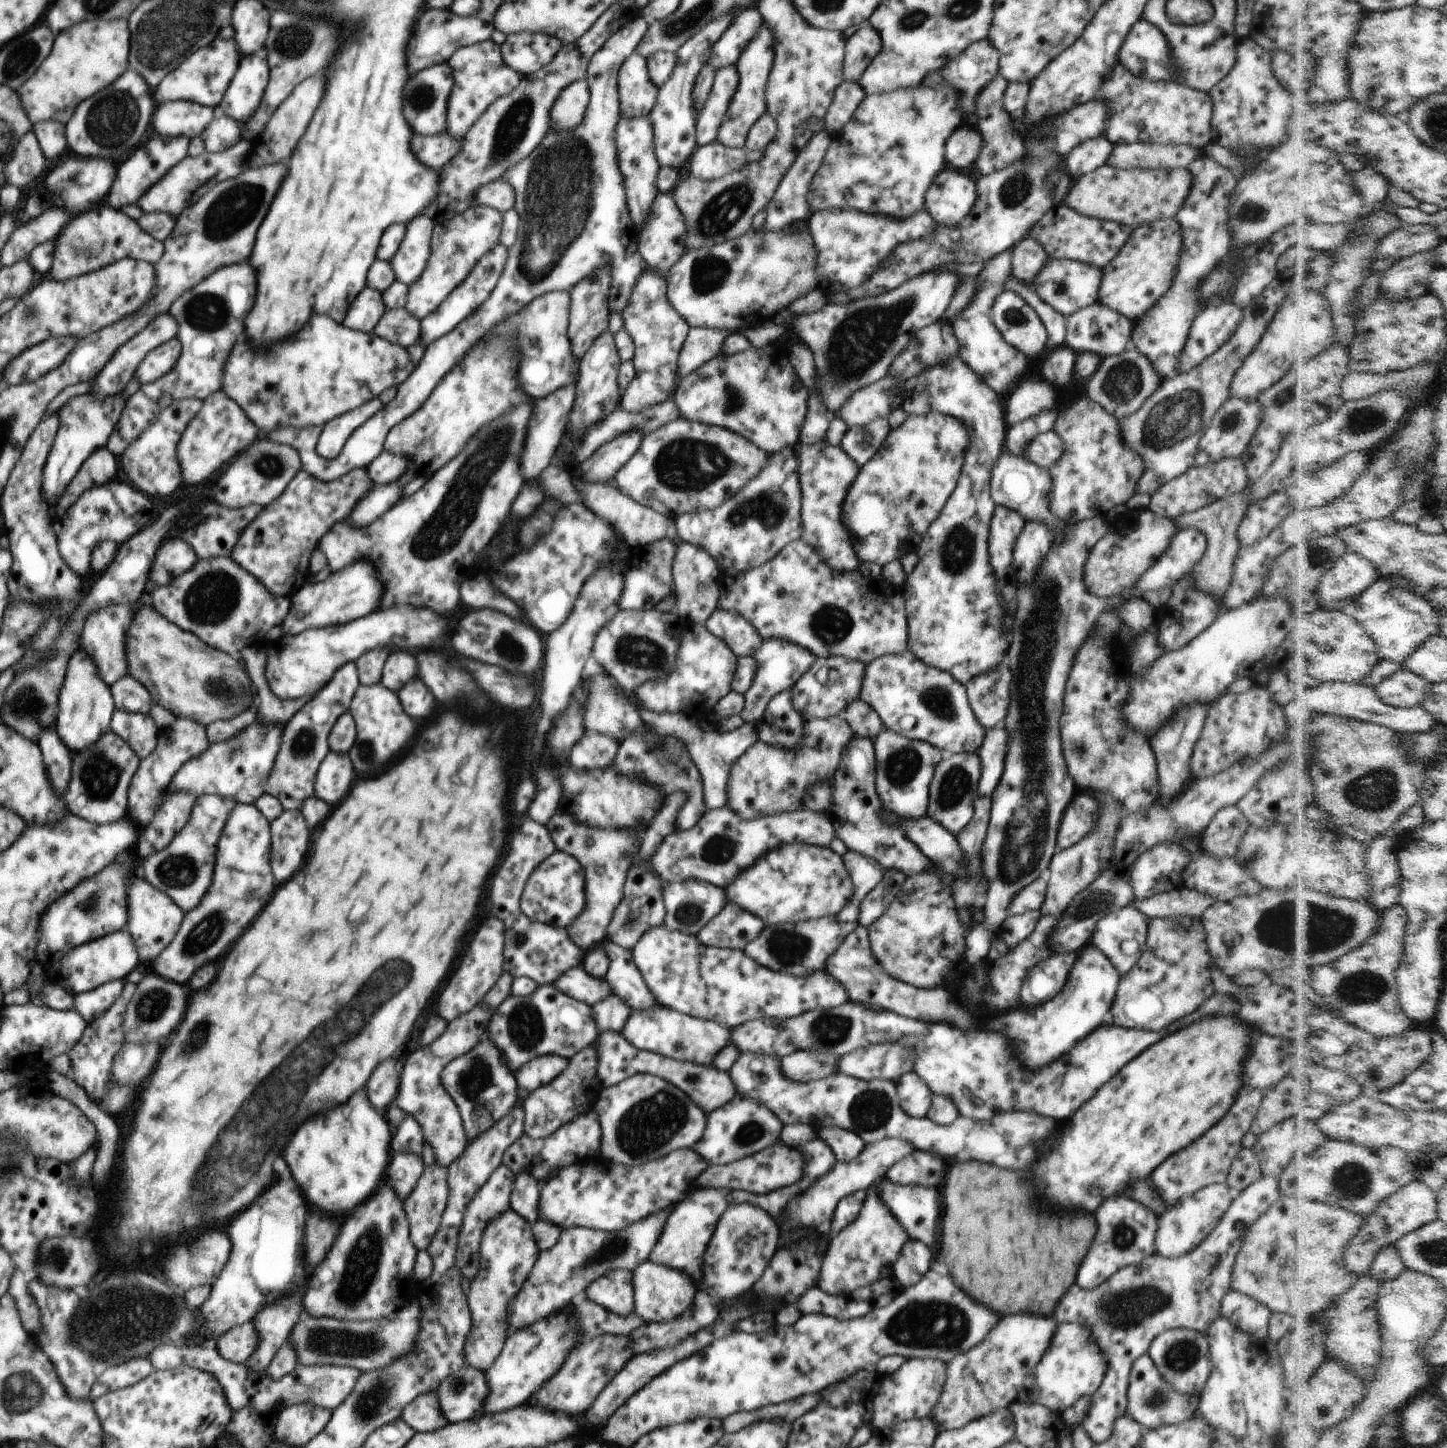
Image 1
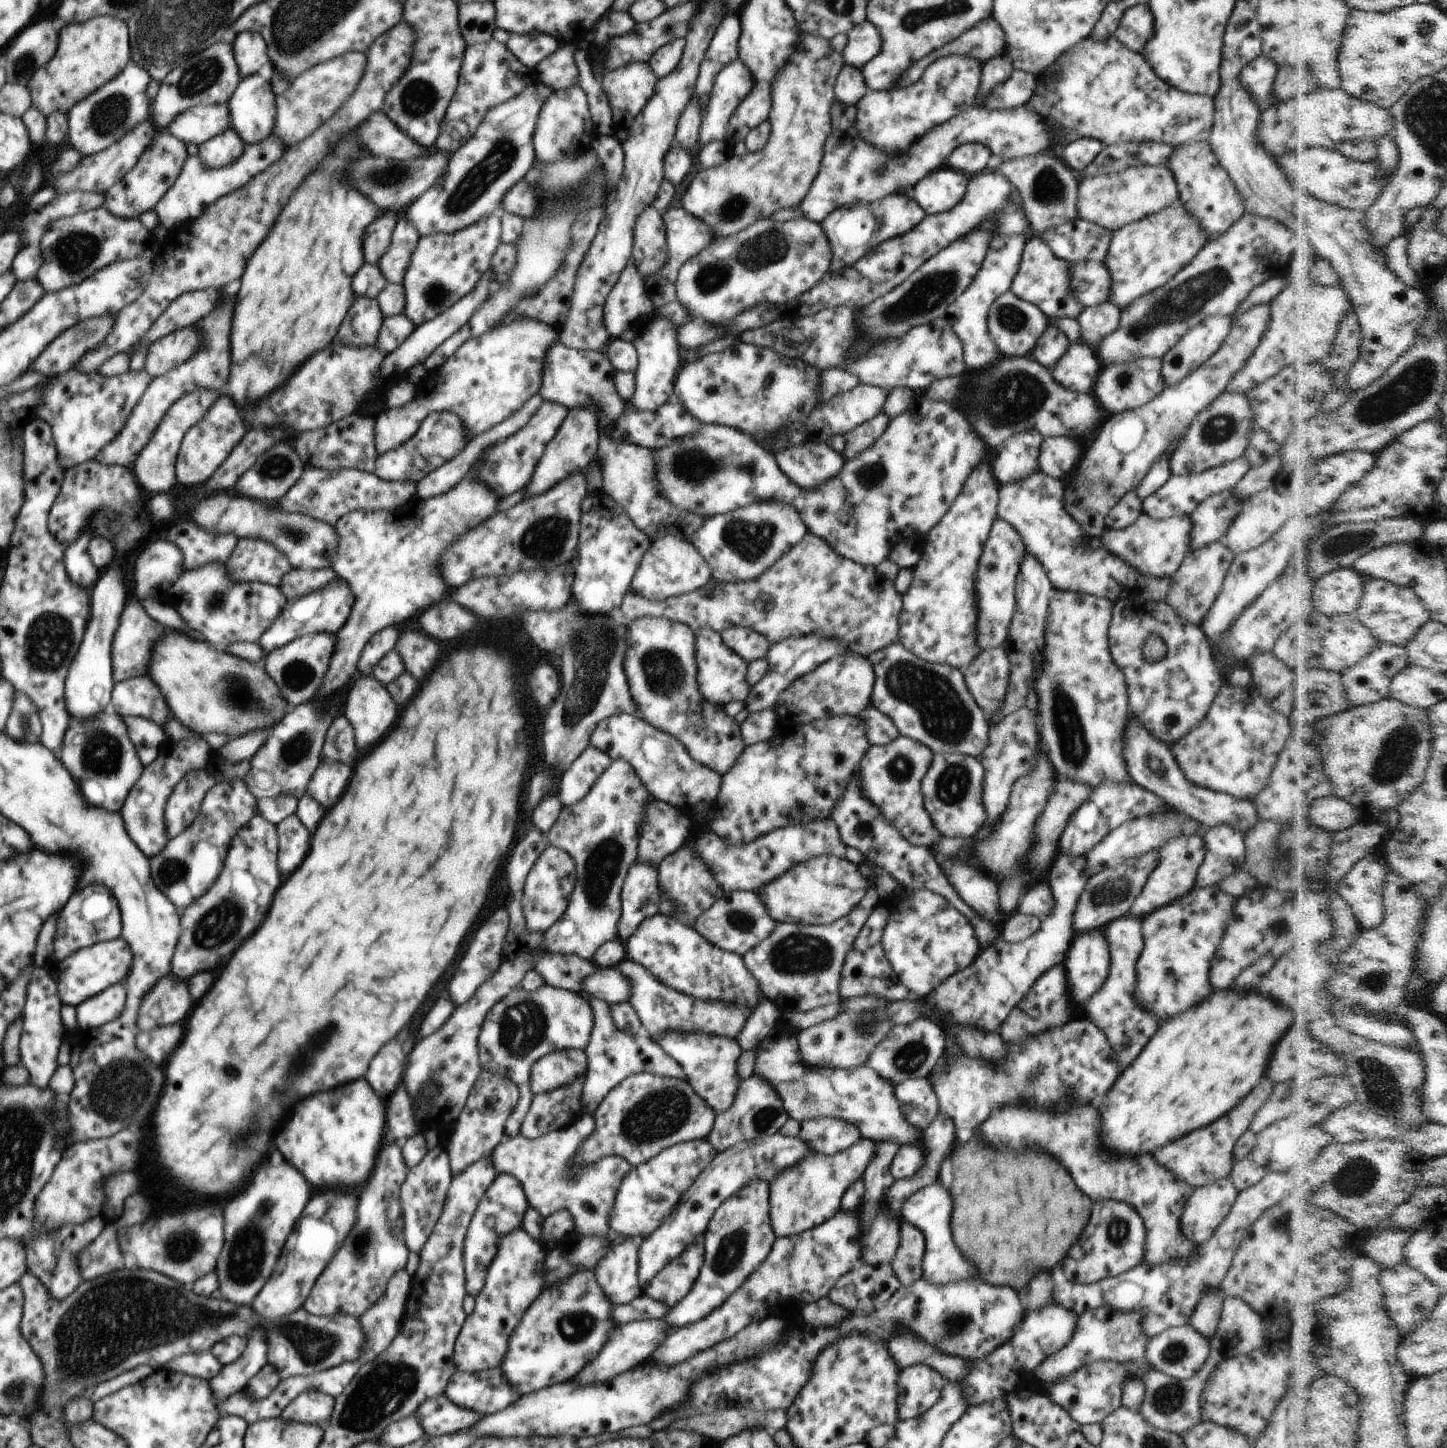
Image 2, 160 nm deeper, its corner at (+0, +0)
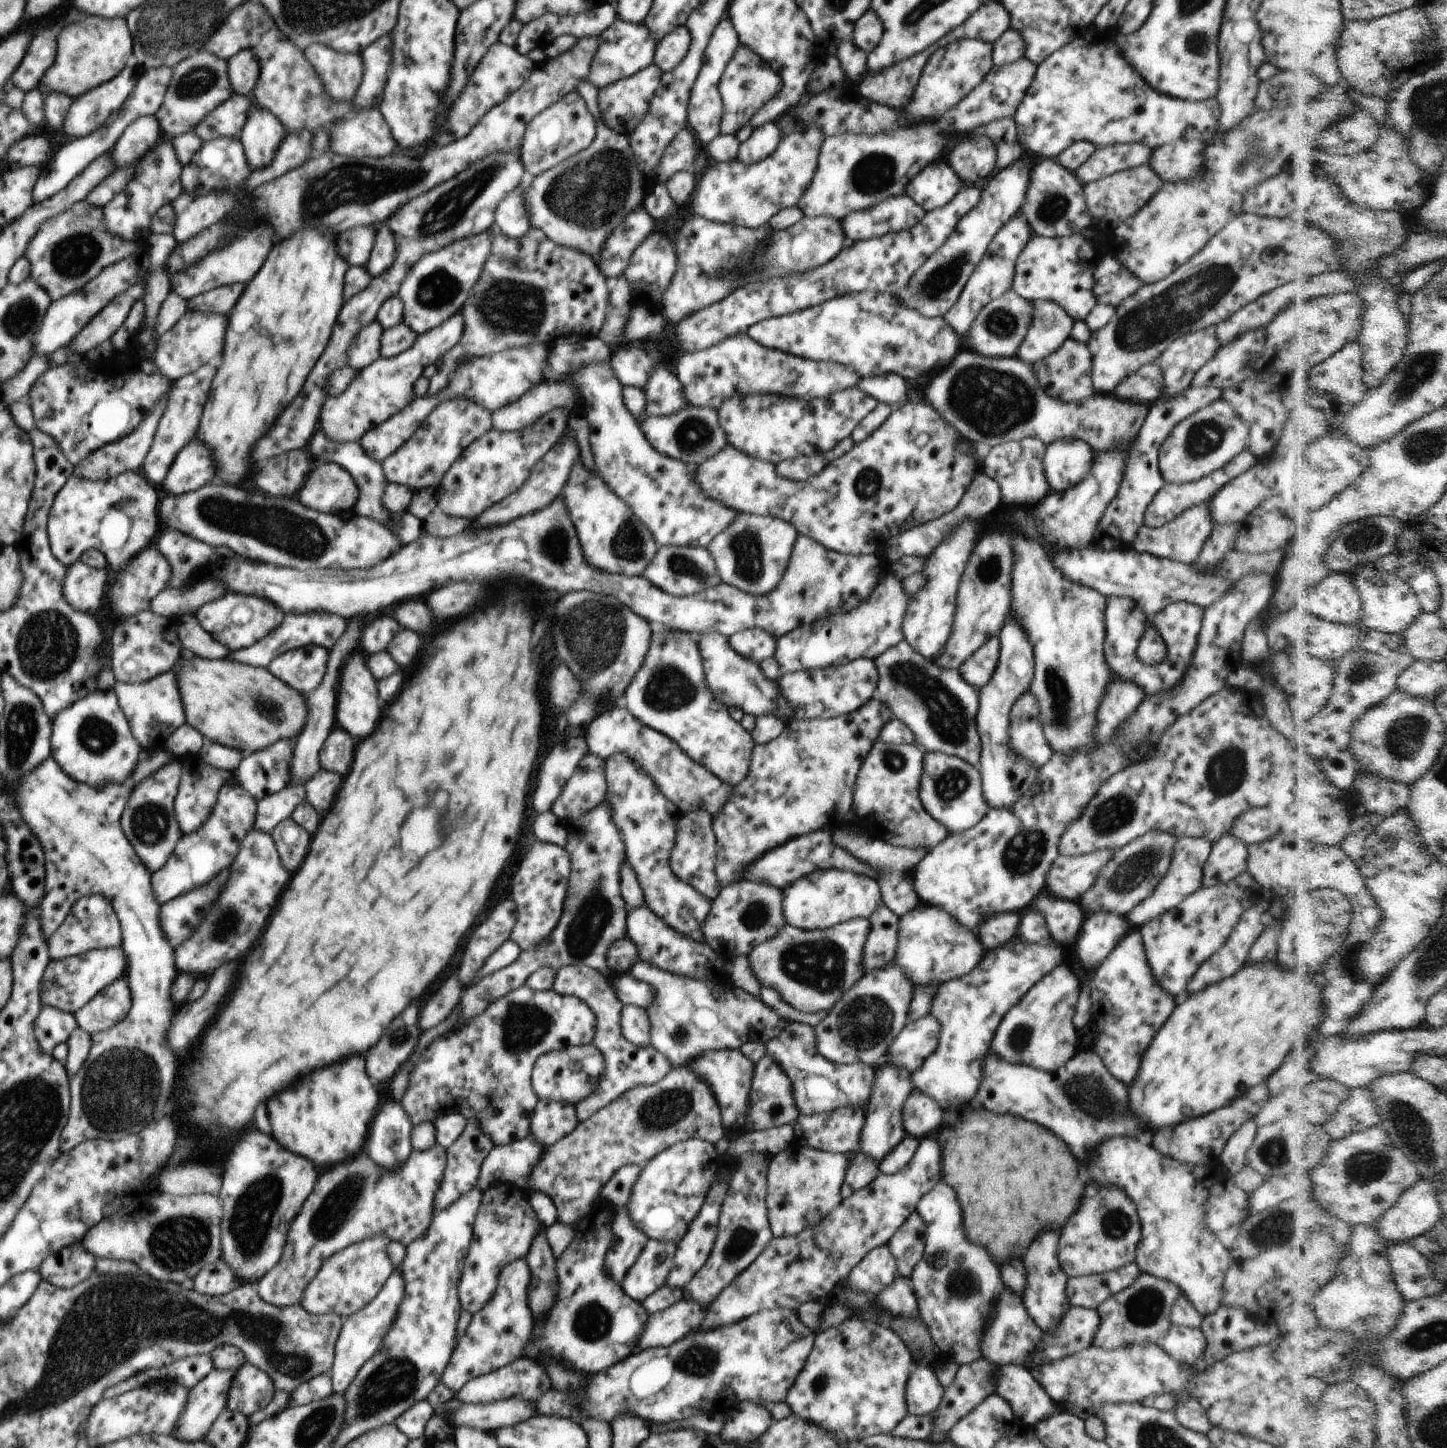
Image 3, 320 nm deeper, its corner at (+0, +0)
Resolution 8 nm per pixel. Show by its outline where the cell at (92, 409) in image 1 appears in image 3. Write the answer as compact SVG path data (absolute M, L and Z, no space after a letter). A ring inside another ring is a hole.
M134 356L130 363L106 362L92 364L86 360L50 367L32 385L28 403L33 410L38 430L53 436L63 455L75 466L91 452L119 441L134 432L150 411L171 388L172 380L159 372L152 360Z

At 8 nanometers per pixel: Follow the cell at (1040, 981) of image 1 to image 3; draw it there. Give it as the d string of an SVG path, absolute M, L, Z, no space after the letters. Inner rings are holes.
M1058 965L1042 977L1026 996L1006 1014L998 1026L990 1050L1012 1064L1028 1064L1046 1072L1064 1066L1076 1054L1076 1028L1072 1024L1081 989L1080 978L1064 965Z

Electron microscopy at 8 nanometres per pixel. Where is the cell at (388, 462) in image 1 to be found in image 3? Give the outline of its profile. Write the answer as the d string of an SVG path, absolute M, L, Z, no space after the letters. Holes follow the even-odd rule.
M454 397L436 405L418 430L381 462L387 481L407 486L413 492L428 488L436 490L462 451L493 428L491 414L487 408L466 397Z

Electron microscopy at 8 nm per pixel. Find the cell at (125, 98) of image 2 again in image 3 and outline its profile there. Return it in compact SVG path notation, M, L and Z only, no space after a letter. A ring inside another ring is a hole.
M138 66L124 67L124 70L117 74L114 78L111 78L108 82L77 96L67 110L63 125L64 132L70 138L81 138L87 134L94 132L98 127L101 127L106 119L123 107L126 97L131 94L135 89L137 80L142 74L142 69Z

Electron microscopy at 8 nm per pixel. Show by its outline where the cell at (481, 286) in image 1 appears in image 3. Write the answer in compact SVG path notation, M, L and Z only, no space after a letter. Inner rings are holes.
M456 314L435 329L417 335L414 344L393 359L381 356L370 367L363 368L342 394L325 400L320 430L332 442L358 443L369 430L413 402L416 398L413 388L424 368L436 364L461 339L463 330L463 315Z

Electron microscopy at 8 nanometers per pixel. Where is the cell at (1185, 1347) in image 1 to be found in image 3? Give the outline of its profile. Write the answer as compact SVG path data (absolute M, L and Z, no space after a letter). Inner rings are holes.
M1174 1325L1159 1345L1182 1365L1196 1365L1207 1342L1200 1328Z

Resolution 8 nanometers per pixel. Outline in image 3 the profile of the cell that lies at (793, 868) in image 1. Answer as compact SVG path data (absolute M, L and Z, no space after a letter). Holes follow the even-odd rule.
M836 869L814 871L782 889L782 892L782 908L787 924L807 931L827 929L856 917L869 919L882 904L881 890L874 879Z

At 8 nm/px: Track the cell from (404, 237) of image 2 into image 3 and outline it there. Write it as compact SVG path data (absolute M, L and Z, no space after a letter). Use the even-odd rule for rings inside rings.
M385 222L378 223L374 228L374 248L370 251L368 262L364 266L365 271L371 277L378 276L390 268L394 260L396 248L394 233L388 228Z

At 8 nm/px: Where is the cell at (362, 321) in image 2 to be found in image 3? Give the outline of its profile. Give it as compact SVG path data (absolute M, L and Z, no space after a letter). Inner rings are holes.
M377 320L366 325L359 332L347 354L350 368L360 372L363 368L370 367L375 360L381 357L382 333L383 328Z

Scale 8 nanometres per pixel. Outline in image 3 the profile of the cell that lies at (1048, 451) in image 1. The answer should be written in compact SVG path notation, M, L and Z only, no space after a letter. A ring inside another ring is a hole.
M1077 438L1058 439L1047 446L1043 463L1052 492L1074 488L1090 472L1095 451L1086 442Z

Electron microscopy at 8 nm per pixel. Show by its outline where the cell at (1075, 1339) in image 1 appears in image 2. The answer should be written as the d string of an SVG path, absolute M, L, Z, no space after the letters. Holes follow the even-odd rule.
M1099 1306L1095 1309L1085 1309L1084 1312L1079 1315L1078 1322L1070 1342L1062 1350L1045 1358L1045 1361L1035 1370L1035 1376L1040 1382L1039 1386L1043 1390L1046 1382L1053 1383L1055 1379L1059 1379L1064 1375L1070 1374L1075 1370L1078 1370L1082 1365L1085 1365L1089 1361L1099 1361L1100 1359L1114 1359L1115 1361L1139 1361L1144 1358L1145 1350L1147 1349L1149 1336L1143 1329L1143 1317L1145 1314L1140 1309L1133 1313L1132 1311L1122 1312L1110 1308L1109 1306Z

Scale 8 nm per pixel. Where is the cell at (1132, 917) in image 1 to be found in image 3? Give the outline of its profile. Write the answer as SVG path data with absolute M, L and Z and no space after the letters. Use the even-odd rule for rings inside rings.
M1138 928L1128 932L1098 966L1091 996L1092 1018L1100 1028L1096 1052L1114 1078L1130 1084L1140 1070L1142 1054L1178 1004L1155 981Z

